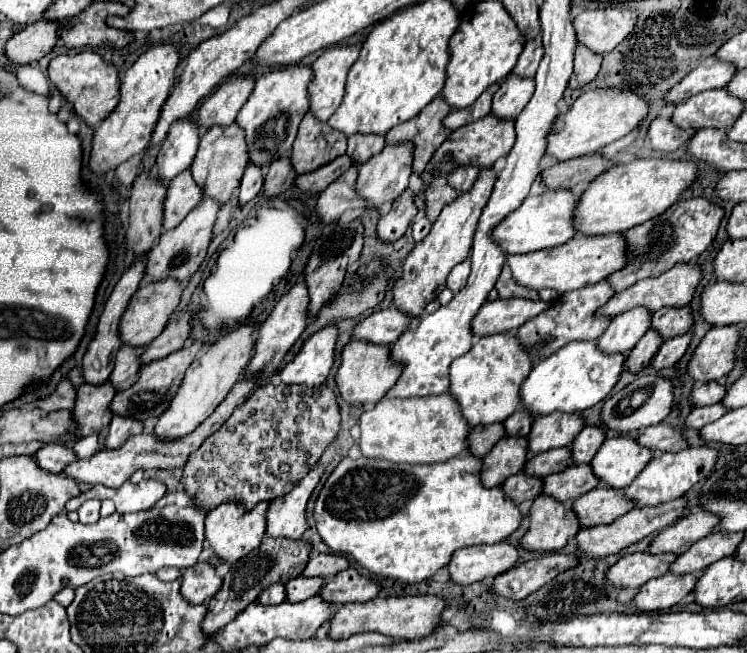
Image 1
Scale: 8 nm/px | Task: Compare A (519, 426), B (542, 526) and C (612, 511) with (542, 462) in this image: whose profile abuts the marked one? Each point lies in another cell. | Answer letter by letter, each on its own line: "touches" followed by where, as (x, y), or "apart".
A: apart
B: apart
C: apart

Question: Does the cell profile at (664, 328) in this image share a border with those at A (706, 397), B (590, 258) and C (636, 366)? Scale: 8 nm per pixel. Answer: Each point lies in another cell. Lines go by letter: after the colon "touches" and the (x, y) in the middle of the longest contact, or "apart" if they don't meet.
A: apart
B: apart
C: touches (657, 332)

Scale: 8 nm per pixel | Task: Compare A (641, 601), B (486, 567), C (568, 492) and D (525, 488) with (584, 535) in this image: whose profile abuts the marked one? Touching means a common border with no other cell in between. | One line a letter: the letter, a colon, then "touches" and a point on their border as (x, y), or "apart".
A: apart
B: apart
C: apart
D: apart

